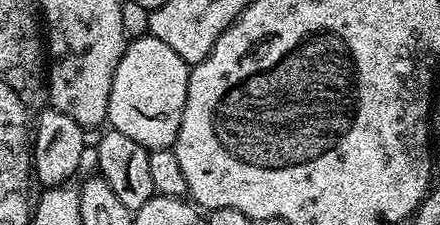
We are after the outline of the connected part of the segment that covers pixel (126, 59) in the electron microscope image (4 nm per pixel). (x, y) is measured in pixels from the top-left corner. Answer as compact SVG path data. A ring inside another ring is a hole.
M147 33L141 35L139 39L130 39L112 77L112 93L108 97L106 114L109 126L124 133L124 137L132 137L132 141L136 141L144 148L173 148L178 136L180 117L184 113L184 101L188 97L190 68L191 64L185 63L173 49L168 49L168 45L164 45L164 41L160 41L155 35Z

